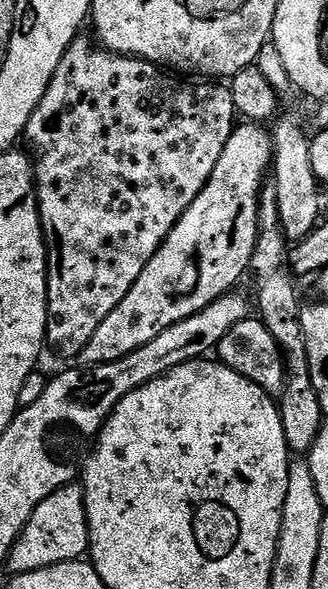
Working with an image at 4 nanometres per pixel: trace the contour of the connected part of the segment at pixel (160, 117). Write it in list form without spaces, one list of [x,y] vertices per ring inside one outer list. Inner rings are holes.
[[[78,38],[74,40],[73,44],[68,48],[65,52],[65,61],[61,64],[61,72],[63,74],[58,74],[54,76],[53,80],[49,83],[49,89],[47,90],[47,94],[41,100],[40,106],[37,107],[37,111],[33,113],[33,119],[31,121],[31,132],[34,132],[33,136],[33,144],[37,147],[37,160],[35,156],[35,184],[39,190],[39,198],[40,198],[40,210],[41,210],[41,227],[45,229],[45,243],[49,249],[49,319],[51,321],[49,330],[47,333],[47,340],[50,345],[53,344],[57,348],[62,348],[65,352],[77,352],[86,347],[92,336],[96,332],[96,328],[100,326],[100,323],[103,322],[105,318],[117,306],[119,306],[120,302],[123,300],[124,296],[128,294],[131,290],[132,286],[135,285],[136,279],[139,278],[140,274],[142,274],[144,267],[147,266],[148,260],[152,258],[153,255],[157,252],[157,249],[163,244],[164,240],[168,238],[168,234],[173,230],[173,227],[177,224],[180,217],[184,214],[185,211],[188,210],[189,207],[192,206],[192,203],[195,202],[197,197],[200,195],[202,191],[208,186],[208,180],[212,178],[212,172],[216,168],[216,164],[220,161],[220,156],[223,154],[223,150],[227,146],[227,142],[231,138],[231,134],[233,133],[233,129],[235,127],[235,111],[233,107],[232,94],[228,87],[223,86],[223,88],[216,88],[216,83],[213,82],[201,82],[198,88],[177,88],[174,92],[165,92],[162,96],[153,96],[149,101],[146,102],[142,108],[133,108],[128,112],[127,109],[121,108],[117,112],[117,120],[112,120],[109,115],[112,114],[113,108],[117,108],[121,104],[121,100],[125,100],[129,96],[128,88],[129,88],[129,76],[141,76],[145,72],[146,65],[142,63],[140,59],[130,58],[127,56],[120,55],[116,52],[110,52],[108,50],[102,50],[100,47],[93,48],[94,41],[92,39],[84,40],[84,38]],[[57,131],[61,132],[70,132],[71,135],[77,136],[81,131],[85,131],[82,136],[77,136],[73,141],[70,142],[69,145],[66,146],[65,149],[61,152],[61,136]]]

